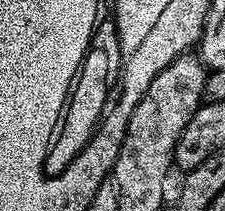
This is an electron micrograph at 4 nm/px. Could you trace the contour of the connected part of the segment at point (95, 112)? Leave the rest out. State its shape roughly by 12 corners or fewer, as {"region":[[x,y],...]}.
{"region":[[100,23],[43,160],[61,175],[91,142],[124,65],[120,30]]}

